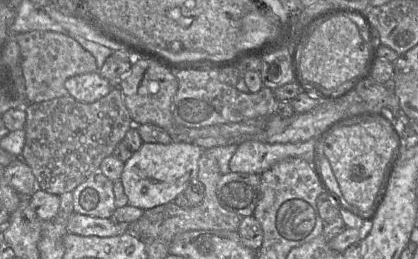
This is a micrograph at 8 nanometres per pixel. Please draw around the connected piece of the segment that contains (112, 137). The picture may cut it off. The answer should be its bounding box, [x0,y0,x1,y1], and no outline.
[21,86,134,195]

